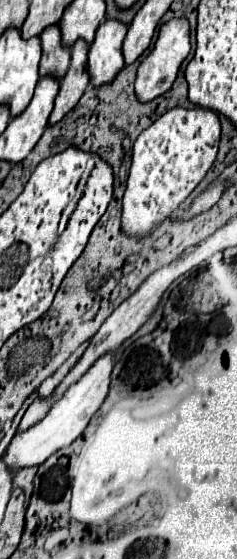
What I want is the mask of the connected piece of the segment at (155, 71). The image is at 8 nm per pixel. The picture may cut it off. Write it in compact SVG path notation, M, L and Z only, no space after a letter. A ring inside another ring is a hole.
M185 16L179 18L171 18L167 20L161 28L159 28L159 36L155 40L153 50L149 52L149 56L145 56L137 68L137 80L135 80L135 92L137 98L147 102L151 98L161 96L163 92L167 92L171 88L171 84L177 78L177 70L181 66L181 62L189 56L191 52L191 40L189 40L189 20Z

